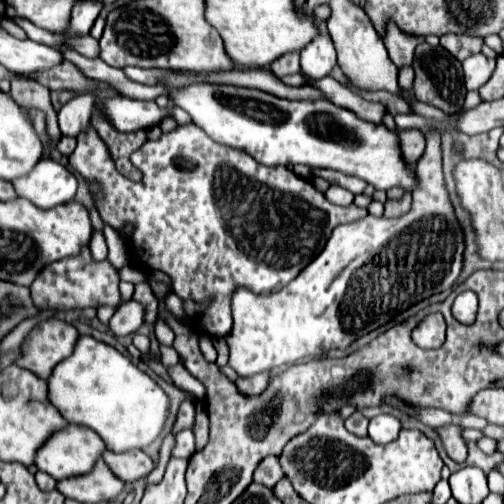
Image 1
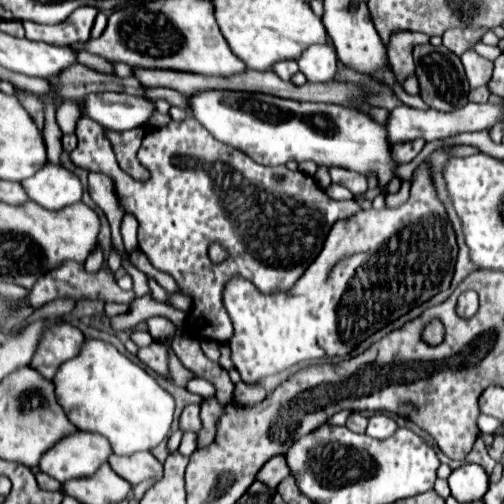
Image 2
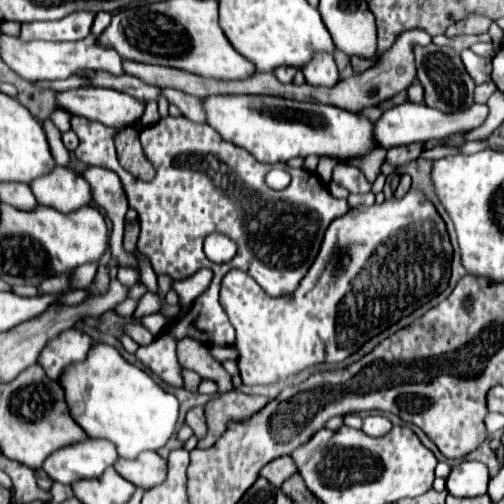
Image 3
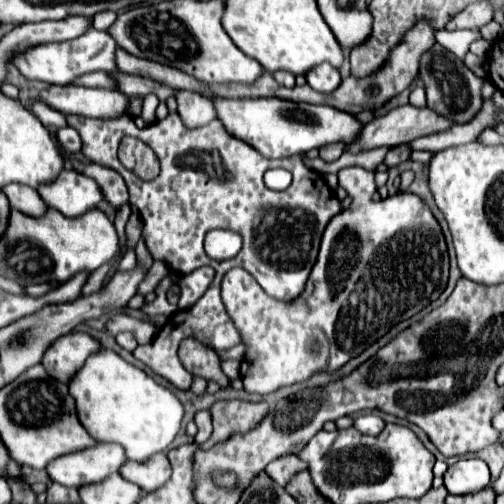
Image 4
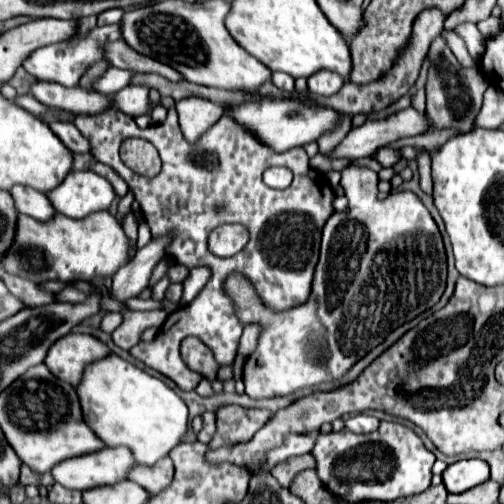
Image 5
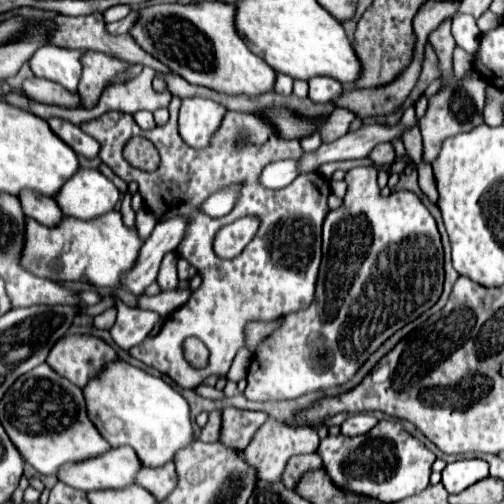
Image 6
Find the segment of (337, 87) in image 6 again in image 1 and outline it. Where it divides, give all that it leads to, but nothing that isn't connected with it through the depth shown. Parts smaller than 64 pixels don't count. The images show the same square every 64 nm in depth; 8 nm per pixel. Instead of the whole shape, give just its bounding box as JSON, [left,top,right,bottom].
[300,34,336,80]

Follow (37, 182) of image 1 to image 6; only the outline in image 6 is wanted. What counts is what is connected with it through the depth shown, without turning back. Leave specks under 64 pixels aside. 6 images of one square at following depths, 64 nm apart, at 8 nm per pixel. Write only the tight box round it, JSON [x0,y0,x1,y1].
[54,170,118,220]

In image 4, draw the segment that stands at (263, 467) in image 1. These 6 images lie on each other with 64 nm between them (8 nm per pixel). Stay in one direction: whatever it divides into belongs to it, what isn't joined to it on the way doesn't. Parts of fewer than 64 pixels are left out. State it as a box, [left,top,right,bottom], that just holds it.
[264,454,306,486]

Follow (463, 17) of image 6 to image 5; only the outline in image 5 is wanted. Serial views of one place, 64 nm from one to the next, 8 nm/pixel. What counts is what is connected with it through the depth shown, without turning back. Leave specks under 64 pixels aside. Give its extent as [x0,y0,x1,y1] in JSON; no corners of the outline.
[456,24,484,58]

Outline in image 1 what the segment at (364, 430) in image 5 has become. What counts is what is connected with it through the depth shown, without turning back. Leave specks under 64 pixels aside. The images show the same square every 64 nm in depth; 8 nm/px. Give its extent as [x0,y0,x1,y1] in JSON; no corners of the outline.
[368,414,400,444]

